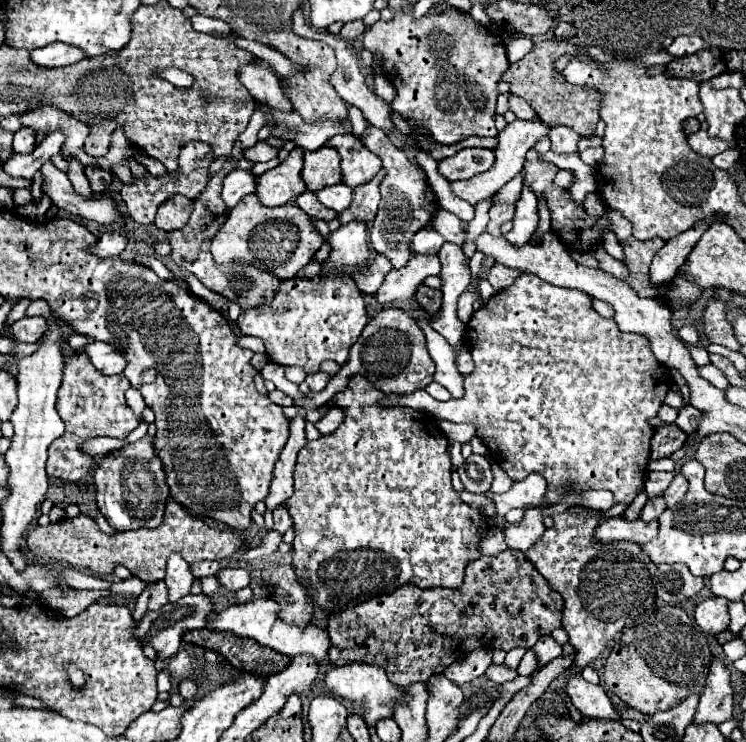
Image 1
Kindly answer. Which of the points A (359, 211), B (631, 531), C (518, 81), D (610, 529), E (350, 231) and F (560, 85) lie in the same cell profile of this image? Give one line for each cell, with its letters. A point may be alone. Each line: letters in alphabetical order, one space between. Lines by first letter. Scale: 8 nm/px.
A
B D
C F
E

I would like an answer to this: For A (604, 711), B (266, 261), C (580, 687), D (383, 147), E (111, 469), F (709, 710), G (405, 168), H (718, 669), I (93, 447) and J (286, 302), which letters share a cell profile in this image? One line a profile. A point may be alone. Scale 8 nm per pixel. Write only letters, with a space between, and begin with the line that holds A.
A C
B
D G
E
F H
I
J

